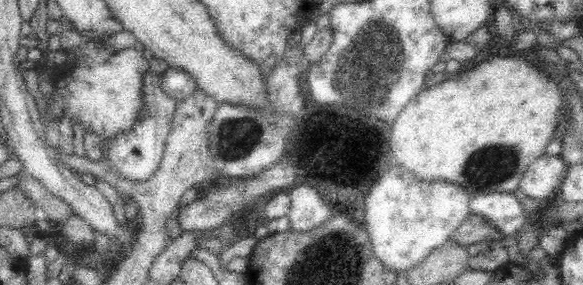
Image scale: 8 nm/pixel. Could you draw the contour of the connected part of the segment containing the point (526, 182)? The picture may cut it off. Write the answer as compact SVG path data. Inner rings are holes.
M547 154L535 159L523 173L518 187L535 200L549 199L559 190L567 166L559 156Z

